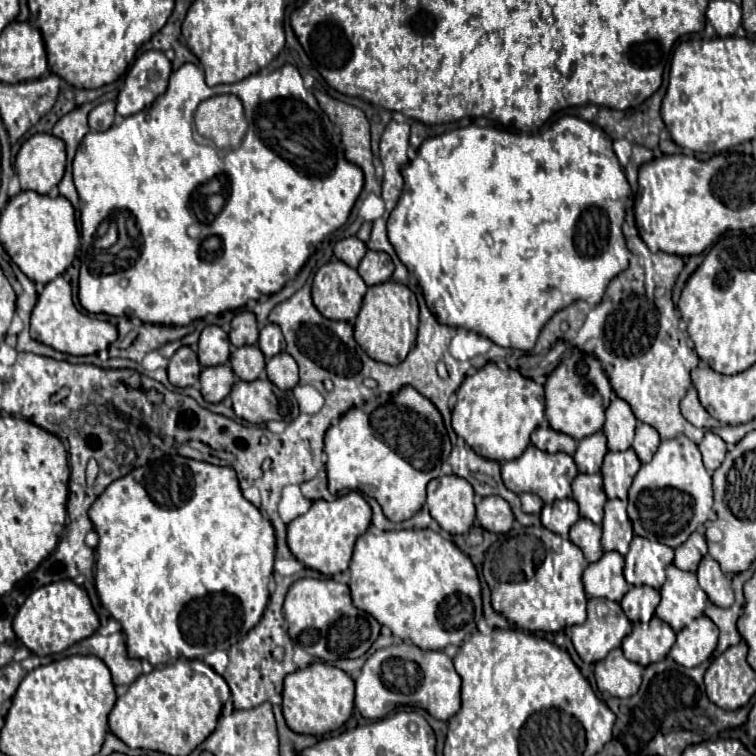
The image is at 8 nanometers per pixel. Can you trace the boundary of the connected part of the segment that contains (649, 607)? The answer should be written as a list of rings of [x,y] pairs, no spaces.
[[[631,586],[619,602],[631,622],[649,622],[660,602],[660,593],[651,586]]]

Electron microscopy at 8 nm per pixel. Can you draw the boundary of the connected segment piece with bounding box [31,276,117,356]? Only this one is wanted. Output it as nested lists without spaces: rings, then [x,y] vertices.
[[[57,276],[49,284],[45,284],[45,290],[39,294],[39,300],[31,312],[31,336],[37,342],[43,342],[59,352],[85,356],[85,354],[95,354],[99,350],[107,350],[109,344],[117,340],[117,328],[107,320],[81,314],[71,300],[69,282],[63,276]]]

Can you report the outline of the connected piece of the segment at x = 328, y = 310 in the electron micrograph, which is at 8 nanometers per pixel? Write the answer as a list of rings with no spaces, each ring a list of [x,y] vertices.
[[[333,258],[313,278],[313,304],[329,320],[353,322],[359,314],[367,284],[345,262]]]

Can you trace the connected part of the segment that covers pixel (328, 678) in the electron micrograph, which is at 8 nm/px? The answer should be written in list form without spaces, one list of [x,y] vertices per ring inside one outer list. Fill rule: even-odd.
[[[315,662],[303,670],[291,672],[285,678],[283,716],[287,720],[287,726],[297,734],[321,736],[325,732],[341,728],[353,712],[353,702],[355,702],[355,682],[347,672],[335,666]]]

